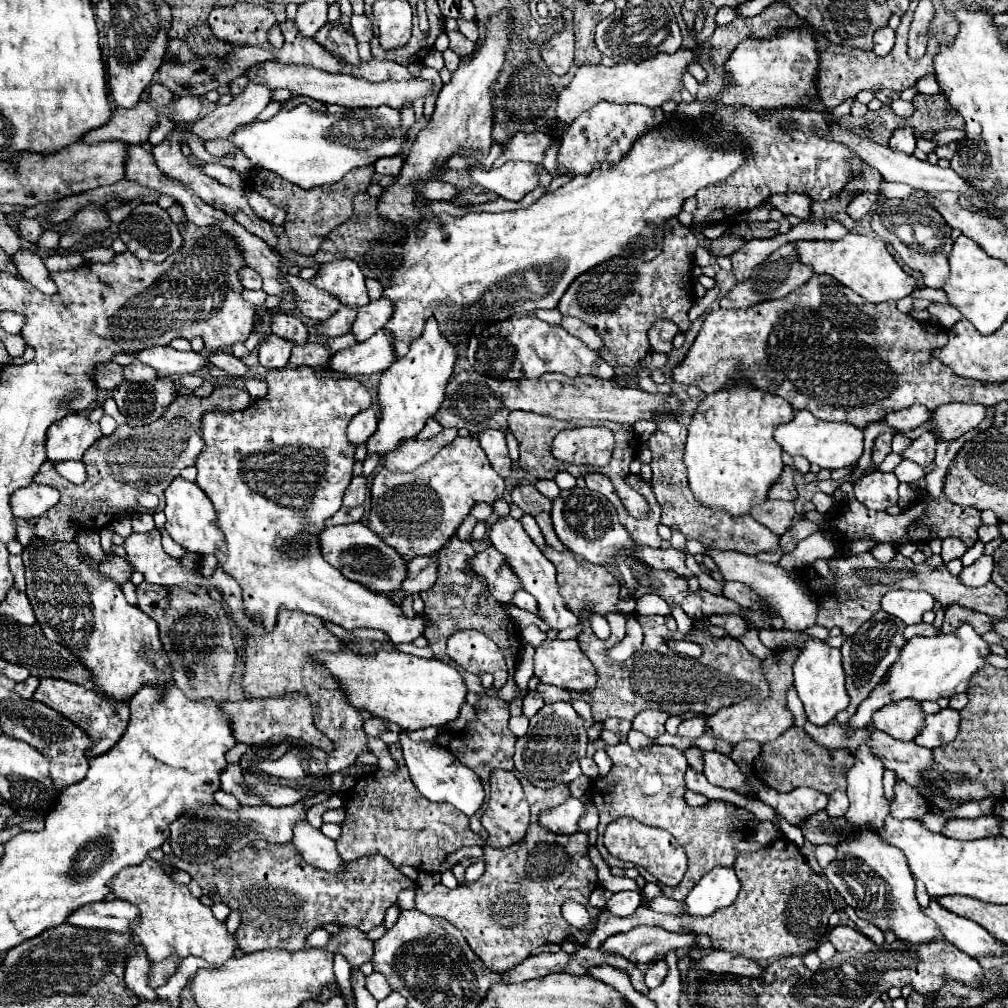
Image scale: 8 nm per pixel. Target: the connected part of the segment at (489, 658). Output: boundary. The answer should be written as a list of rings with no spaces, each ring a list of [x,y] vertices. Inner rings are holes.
[[[465,629],[455,631],[447,641],[449,657],[463,669],[473,671],[475,675],[491,673],[495,677],[493,687],[505,685],[507,681],[507,667],[501,649],[481,631]]]

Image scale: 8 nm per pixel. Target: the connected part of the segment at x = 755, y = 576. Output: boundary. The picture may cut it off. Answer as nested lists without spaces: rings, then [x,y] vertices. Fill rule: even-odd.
[[[687,541],[687,553],[691,553],[691,555],[709,553],[713,557],[713,561],[717,563],[723,579],[725,581],[741,581],[741,583],[749,585],[759,597],[763,595],[783,617],[785,629],[805,631],[813,625],[817,625],[817,601],[809,593],[809,587],[797,575],[783,571],[775,563],[761,563],[753,555],[745,555],[745,553],[737,553],[737,551],[707,551],[699,541]]]

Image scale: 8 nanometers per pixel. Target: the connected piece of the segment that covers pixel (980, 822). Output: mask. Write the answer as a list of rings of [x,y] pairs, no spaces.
[[[983,815],[977,819],[951,819],[941,833],[961,841],[989,839],[989,837],[1001,837],[1001,827],[1003,827],[1001,817]]]

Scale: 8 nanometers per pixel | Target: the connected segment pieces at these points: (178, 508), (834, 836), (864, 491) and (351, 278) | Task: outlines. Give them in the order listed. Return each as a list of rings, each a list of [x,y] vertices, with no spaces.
[[[175,477],[171,485],[165,489],[165,499],[167,499],[167,505],[163,511],[167,515],[167,523],[165,523],[167,533],[187,551],[193,551],[199,555],[215,553],[217,545],[221,545],[223,541],[223,533],[217,527],[217,513],[213,509],[213,503],[209,501],[209,497],[205,497],[203,489],[183,477]]]
[[[817,811],[815,815],[811,815],[809,819],[805,819],[801,823],[801,831],[803,837],[813,843],[813,845],[841,845],[845,839],[855,837],[857,835],[857,827],[847,821],[845,817],[829,817],[823,811]]]
[[[869,473],[855,483],[855,499],[867,509],[885,511],[889,505],[897,503],[897,477],[895,473]]]
[[[335,259],[319,265],[313,285],[339,297],[343,305],[367,305],[369,295],[365,287],[365,275],[353,259]]]

